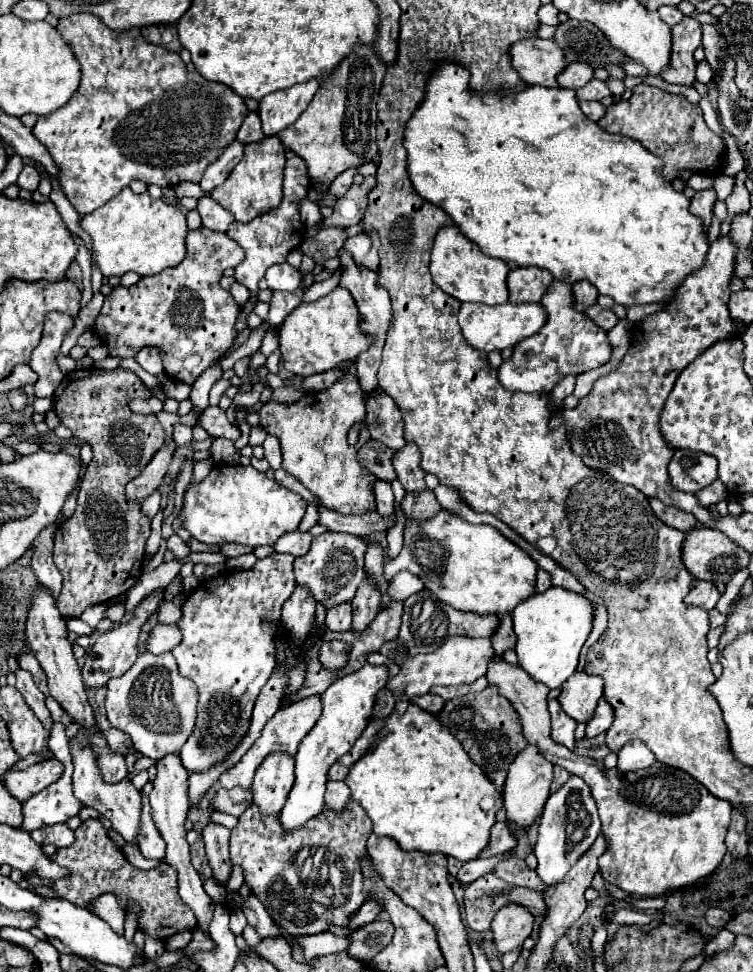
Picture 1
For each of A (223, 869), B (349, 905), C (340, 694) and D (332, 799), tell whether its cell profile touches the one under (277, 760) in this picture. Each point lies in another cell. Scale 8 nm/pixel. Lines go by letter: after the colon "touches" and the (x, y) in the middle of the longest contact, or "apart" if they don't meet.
A: apart
B: touches (263, 813)
C: touches (292, 784)
D: apart

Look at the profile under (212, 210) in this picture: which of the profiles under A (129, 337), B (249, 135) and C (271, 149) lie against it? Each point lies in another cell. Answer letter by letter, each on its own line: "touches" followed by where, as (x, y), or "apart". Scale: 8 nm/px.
A: touches (214, 230)
B: apart
C: touches (222, 206)

